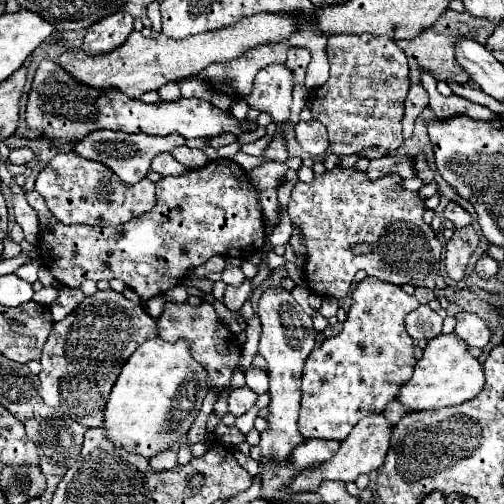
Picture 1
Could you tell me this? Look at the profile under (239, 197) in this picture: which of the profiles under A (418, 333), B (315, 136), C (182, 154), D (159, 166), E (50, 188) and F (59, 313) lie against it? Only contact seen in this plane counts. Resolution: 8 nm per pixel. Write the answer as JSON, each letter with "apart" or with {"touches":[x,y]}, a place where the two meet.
{"A":"apart","B":"apart","C":{"touches":[197,167]},"D":{"touches":[176,175]},"E":{"touches":[87,224]},"F":{"touches":[71,287]}}

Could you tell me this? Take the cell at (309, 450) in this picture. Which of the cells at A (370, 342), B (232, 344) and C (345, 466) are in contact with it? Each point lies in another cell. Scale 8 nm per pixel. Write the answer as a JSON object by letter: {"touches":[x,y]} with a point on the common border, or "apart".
{"A":{"touches":[324,439]},"B":"apart","C":{"touches":[332,456]}}

